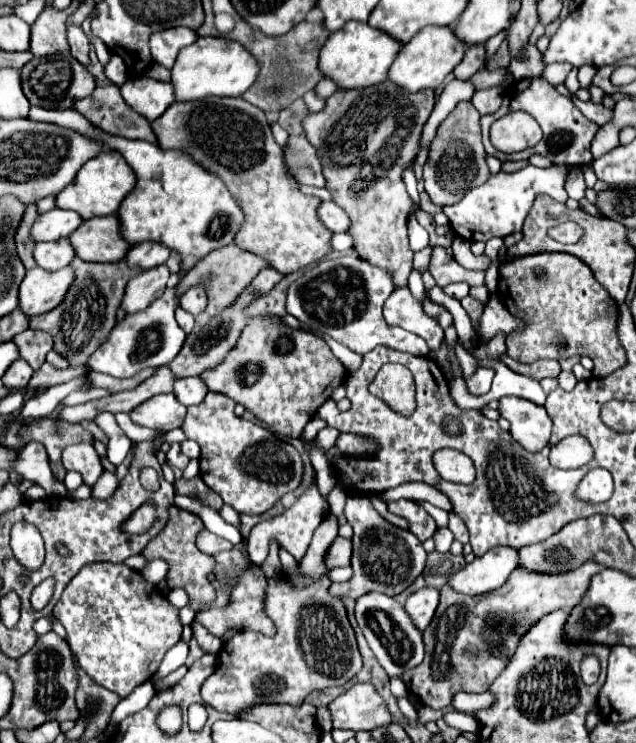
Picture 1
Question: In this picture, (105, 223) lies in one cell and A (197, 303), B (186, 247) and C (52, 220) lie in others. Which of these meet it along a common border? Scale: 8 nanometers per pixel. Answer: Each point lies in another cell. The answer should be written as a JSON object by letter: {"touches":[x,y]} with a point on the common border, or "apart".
{"A":"apart","B":{"touches":[121,231]},"C":{"touches":[76,229]}}

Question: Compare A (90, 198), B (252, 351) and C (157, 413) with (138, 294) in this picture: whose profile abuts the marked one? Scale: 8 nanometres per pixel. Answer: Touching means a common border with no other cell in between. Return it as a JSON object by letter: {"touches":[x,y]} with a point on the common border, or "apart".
{"A":"apart","B":"apart","C":"apart"}

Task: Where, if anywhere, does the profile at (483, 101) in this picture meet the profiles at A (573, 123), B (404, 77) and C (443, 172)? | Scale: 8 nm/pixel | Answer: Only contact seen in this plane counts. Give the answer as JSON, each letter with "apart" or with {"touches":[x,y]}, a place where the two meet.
{"A":{"touches":[497,109]},"B":"apart","C":{"touches":[475,107]}}

